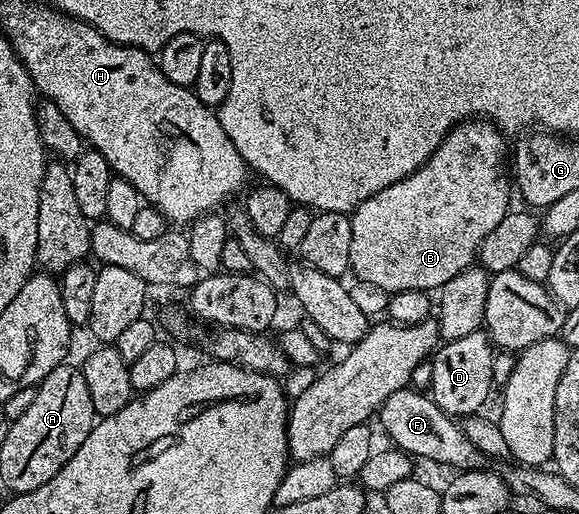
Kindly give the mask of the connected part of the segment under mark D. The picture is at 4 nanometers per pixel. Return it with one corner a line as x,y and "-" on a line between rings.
485,330
468,333
468,337
456,337
443,342
432,356
430,368
432,381
428,388
436,405
452,417
465,417
479,414
482,406
490,399
490,391
495,390
492,377
492,361
496,348
490,342

